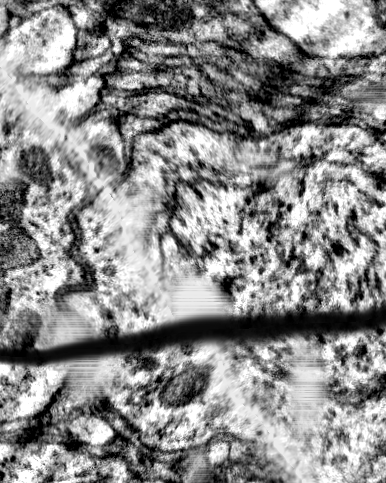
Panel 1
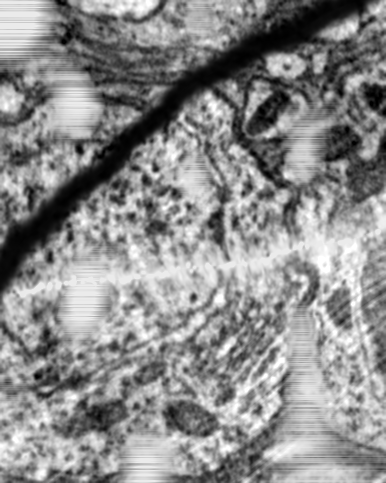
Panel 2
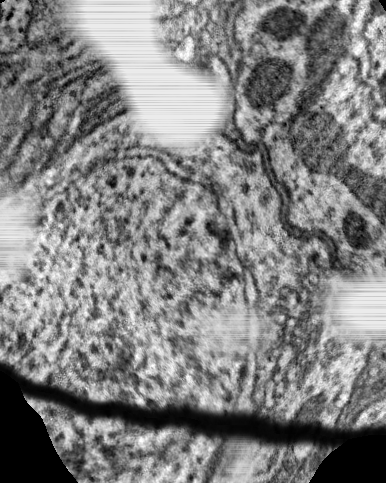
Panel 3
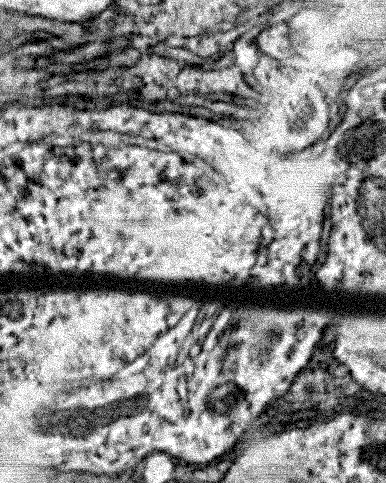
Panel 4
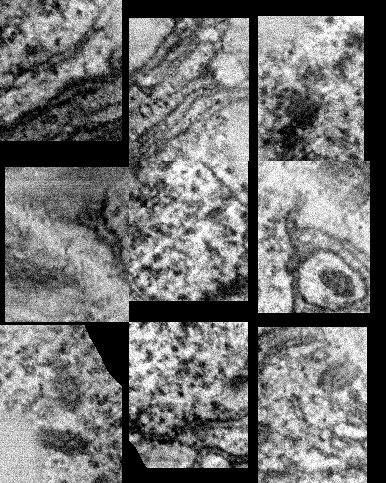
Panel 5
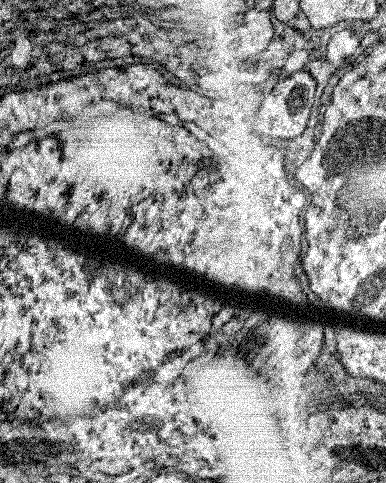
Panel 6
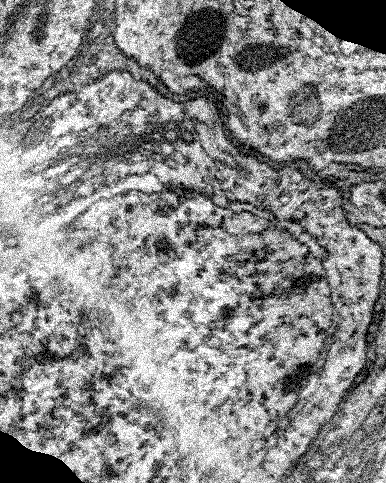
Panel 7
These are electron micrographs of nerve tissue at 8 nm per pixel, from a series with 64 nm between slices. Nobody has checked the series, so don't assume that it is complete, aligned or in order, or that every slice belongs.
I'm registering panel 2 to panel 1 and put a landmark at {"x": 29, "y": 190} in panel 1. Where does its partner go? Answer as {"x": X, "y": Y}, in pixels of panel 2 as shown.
{"x": 340, "y": 169}

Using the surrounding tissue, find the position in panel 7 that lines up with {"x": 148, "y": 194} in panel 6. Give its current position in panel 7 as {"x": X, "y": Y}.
{"x": 248, "y": 324}

